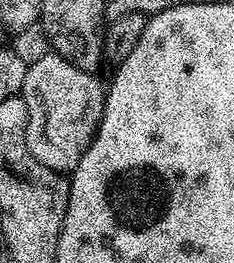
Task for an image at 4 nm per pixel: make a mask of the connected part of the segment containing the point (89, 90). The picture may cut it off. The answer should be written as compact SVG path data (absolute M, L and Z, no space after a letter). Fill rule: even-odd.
M53 53L35 58L30 72L24 101L30 108L31 116L29 144L33 154L47 169L70 173L77 164L78 167L83 162L86 149L101 128L106 115L106 90L72 61Z

